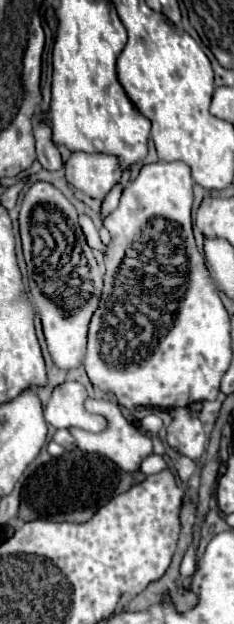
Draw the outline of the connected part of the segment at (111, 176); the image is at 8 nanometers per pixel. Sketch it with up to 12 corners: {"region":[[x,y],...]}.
{"region":[[75,151],[67,181],[103,199],[121,179],[121,163],[107,153]]}

